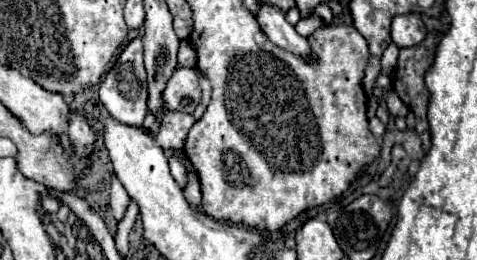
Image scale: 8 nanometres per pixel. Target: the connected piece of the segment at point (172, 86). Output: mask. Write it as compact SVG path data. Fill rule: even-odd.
M182 67L176 69L164 87L162 103L170 111L194 113L200 103L200 85L196 71Z

